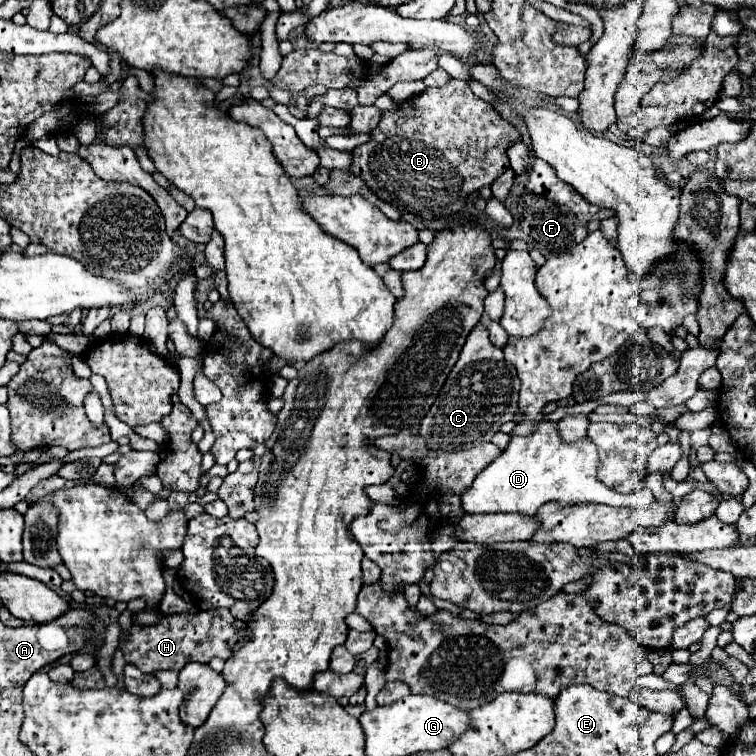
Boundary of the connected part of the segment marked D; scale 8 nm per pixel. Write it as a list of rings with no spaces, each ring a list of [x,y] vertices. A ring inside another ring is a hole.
[[[542,421],[538,429],[528,437],[512,437],[492,465],[482,471],[470,489],[462,493],[464,513],[522,513],[534,515],[546,501],[558,501],[558,505],[574,505],[580,501],[604,503],[612,507],[648,508],[654,500],[650,489],[620,494],[596,479],[598,447],[586,437],[576,443],[564,443],[558,435],[558,425]]]

